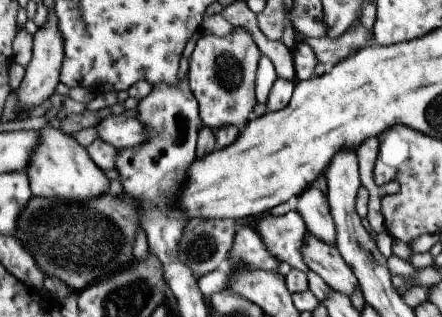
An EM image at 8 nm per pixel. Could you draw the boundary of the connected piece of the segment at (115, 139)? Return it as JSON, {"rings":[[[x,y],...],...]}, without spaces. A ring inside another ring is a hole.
{"rings":[[[122,115],[100,119],[94,130],[97,138],[116,150],[139,145],[146,136],[143,126],[134,117],[125,118]]]}

